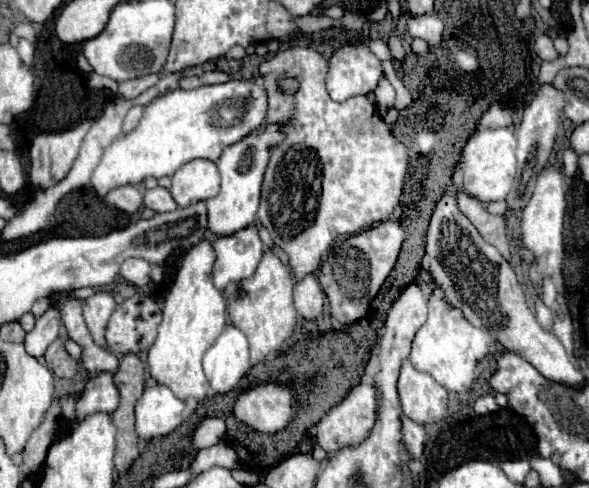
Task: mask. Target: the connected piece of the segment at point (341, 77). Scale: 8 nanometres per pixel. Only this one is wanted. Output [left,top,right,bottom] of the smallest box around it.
[328,38,382,102]

